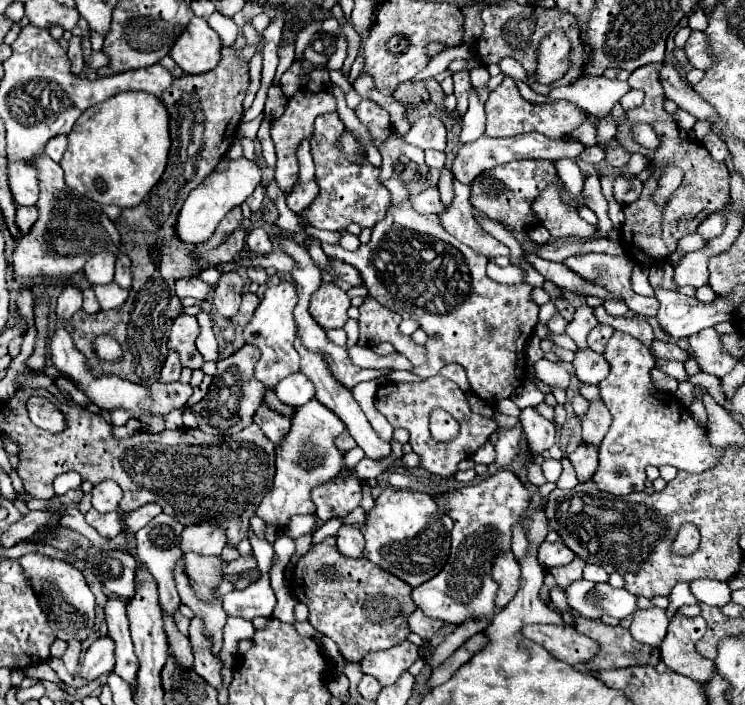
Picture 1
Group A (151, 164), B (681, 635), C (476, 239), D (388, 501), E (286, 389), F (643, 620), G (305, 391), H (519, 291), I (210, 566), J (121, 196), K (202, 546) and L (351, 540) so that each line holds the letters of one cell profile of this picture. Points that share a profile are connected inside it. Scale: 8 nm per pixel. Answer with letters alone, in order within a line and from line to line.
A J
B
C
D
E G
F
H
I
K
L

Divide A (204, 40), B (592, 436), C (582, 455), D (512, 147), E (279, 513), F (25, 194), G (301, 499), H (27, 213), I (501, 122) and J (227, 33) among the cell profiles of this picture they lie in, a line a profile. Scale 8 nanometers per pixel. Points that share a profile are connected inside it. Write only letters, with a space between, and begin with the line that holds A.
A
B
C
D
E G
F
H
I
J

